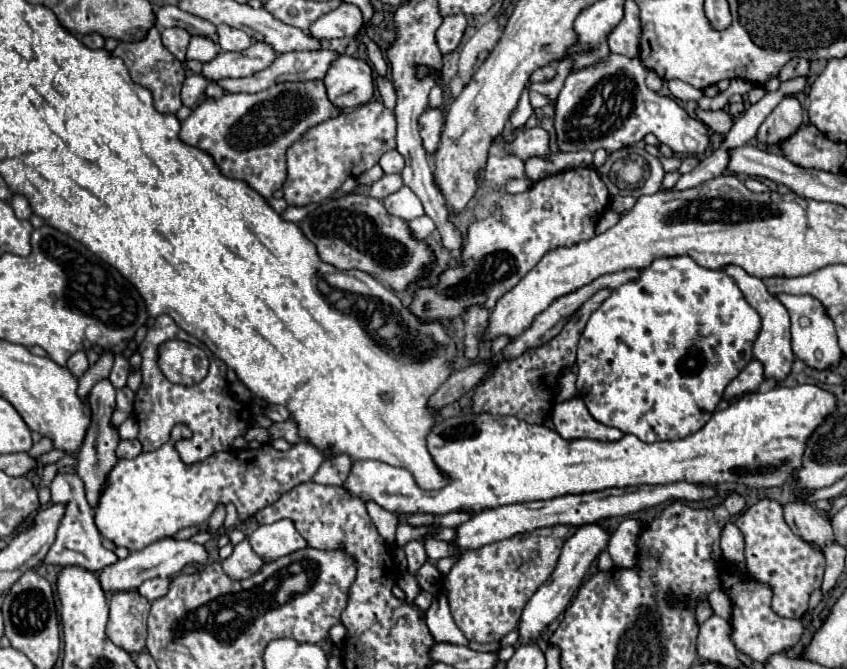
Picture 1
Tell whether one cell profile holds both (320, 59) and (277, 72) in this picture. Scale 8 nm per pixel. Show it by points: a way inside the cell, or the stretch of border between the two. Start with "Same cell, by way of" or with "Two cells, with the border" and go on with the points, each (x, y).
Same cell, by way of (317, 67), (304, 75), (279, 70)

